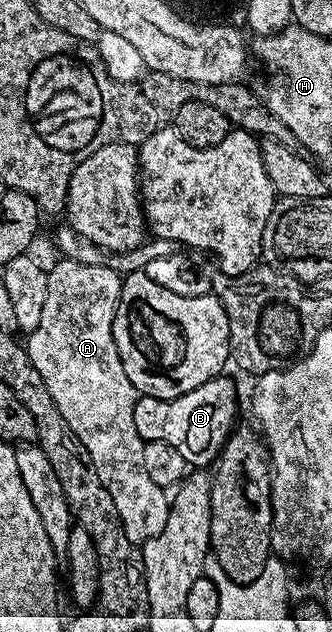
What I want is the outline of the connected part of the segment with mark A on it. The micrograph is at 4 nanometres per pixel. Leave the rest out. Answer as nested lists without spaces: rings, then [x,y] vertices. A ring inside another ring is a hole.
[[[75,265],[72,268],[71,283],[56,282],[45,297],[41,325],[30,331],[25,339],[27,356],[29,361],[33,361],[37,373],[41,373],[41,381],[45,381],[45,389],[49,389],[61,417],[65,417],[69,429],[89,453],[91,464],[97,469],[97,477],[101,477],[101,485],[109,489],[109,497],[113,497],[113,505],[117,505],[125,537],[142,545],[165,529],[171,505],[166,499],[164,488],[149,481],[143,452],[145,440],[137,433],[137,425],[133,425],[137,392],[129,377],[125,377],[125,365],[121,365],[121,357],[113,341],[113,321],[123,281],[120,272],[113,270],[110,265]]]

